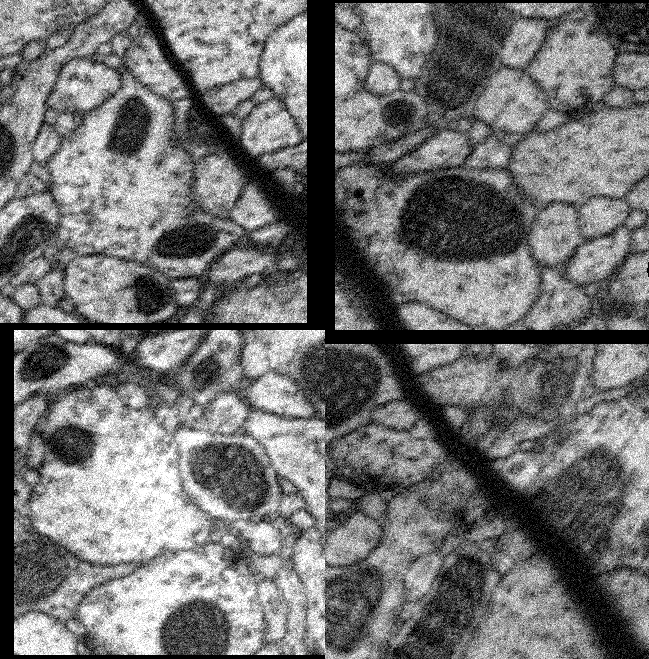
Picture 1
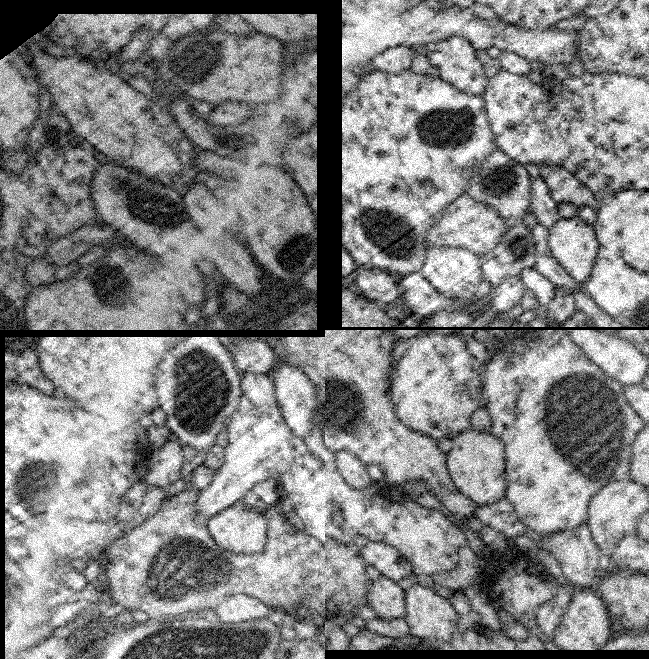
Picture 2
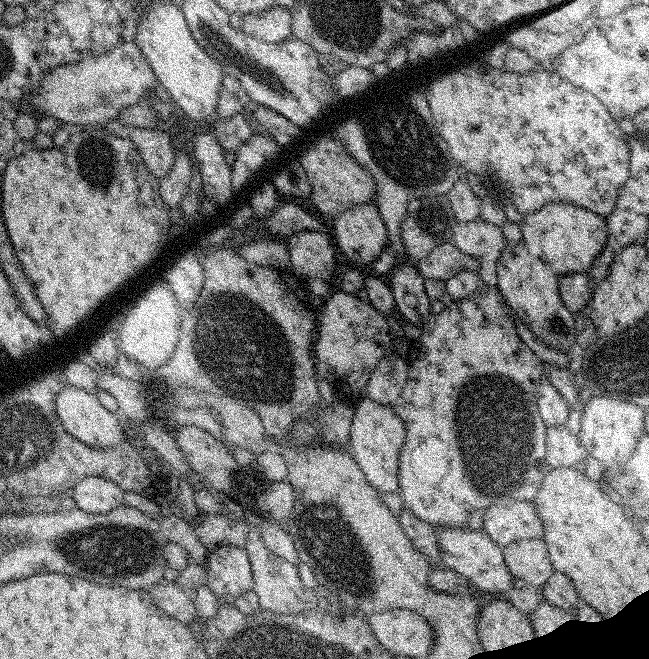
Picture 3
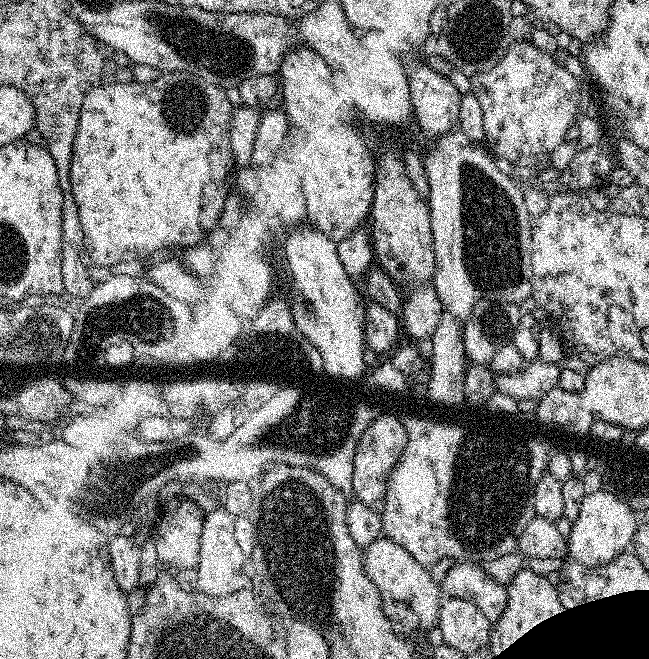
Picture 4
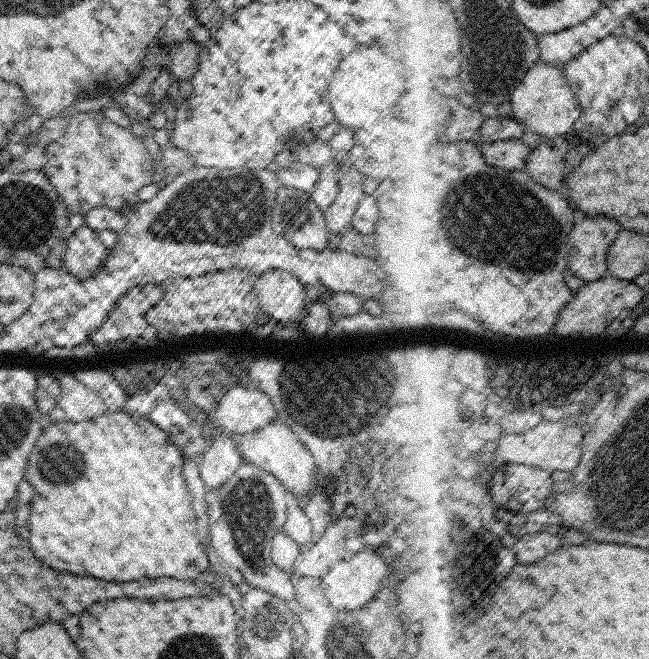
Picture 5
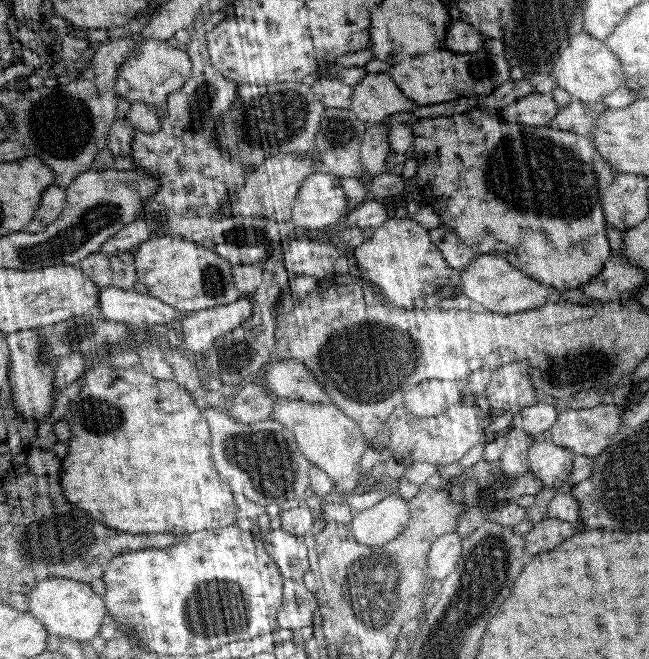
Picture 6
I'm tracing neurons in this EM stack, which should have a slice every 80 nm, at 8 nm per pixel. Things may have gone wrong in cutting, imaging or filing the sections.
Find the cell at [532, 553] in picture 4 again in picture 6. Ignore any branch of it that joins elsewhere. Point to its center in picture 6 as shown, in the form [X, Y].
[577, 117]

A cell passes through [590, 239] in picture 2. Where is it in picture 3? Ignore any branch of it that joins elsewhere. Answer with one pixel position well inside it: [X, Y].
[484, 241]

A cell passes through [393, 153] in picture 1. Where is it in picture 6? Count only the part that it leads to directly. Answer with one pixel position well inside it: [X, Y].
[500, 98]

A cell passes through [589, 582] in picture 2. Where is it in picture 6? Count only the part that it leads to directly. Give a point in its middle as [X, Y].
[618, 279]

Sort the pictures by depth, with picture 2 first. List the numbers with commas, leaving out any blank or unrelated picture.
2, 1, 6, 3, 5, 4

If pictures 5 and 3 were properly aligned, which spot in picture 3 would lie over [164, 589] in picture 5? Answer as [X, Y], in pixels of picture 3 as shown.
[37, 312]

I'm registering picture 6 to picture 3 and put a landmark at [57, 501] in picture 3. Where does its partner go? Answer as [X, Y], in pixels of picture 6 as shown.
[430, 592]

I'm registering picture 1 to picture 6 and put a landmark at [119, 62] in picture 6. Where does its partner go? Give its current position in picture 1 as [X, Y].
[44, 82]

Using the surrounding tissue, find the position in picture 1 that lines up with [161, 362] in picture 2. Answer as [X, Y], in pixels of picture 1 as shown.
[180, 487]

